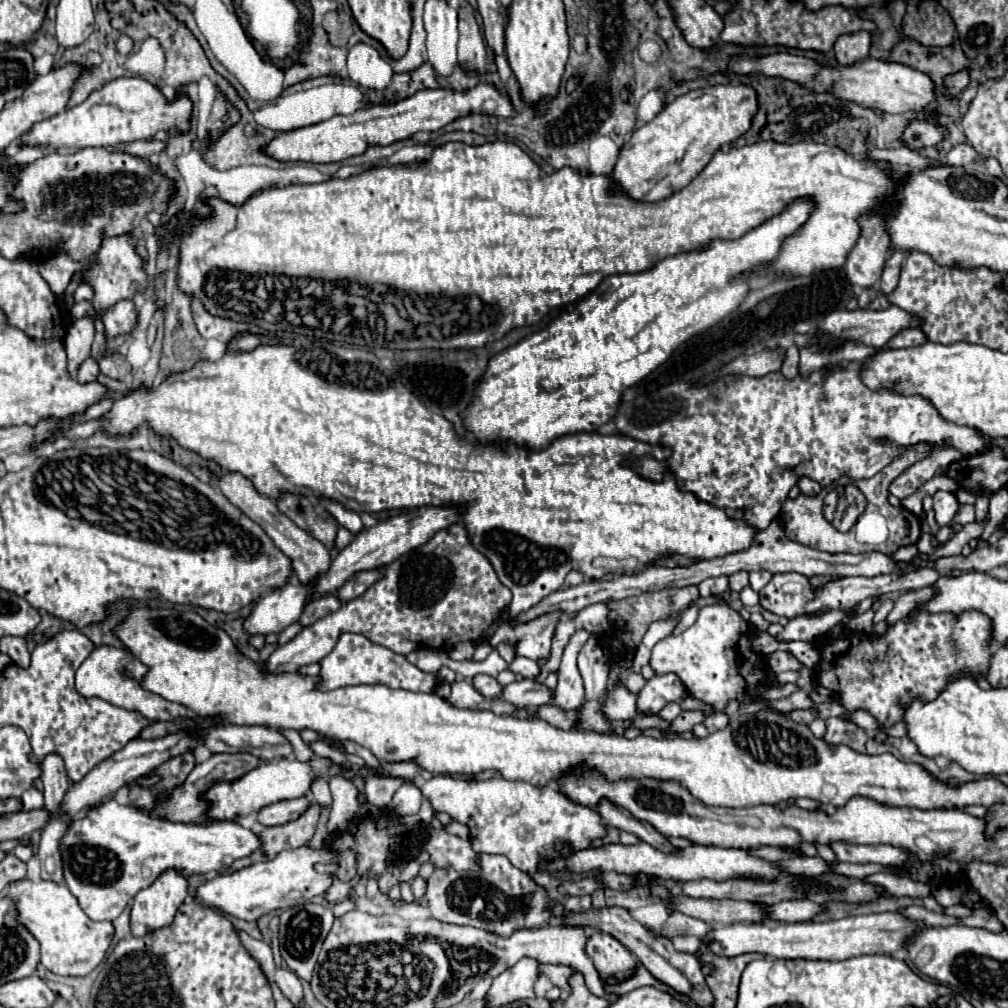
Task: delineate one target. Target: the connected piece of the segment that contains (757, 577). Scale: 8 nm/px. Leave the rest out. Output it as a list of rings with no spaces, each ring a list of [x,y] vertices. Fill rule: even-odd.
[[[750,571],[750,585],[754,591],[760,591],[768,581],[770,581],[772,573],[770,571]]]

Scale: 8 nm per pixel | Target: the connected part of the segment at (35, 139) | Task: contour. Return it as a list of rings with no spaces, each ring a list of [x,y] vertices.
[[[114,79],[94,91],[84,103],[34,123],[22,137],[24,147],[116,147],[130,141],[152,141],[156,133],[186,133],[192,123],[192,101],[186,93],[178,93],[168,101],[160,87],[146,79]]]

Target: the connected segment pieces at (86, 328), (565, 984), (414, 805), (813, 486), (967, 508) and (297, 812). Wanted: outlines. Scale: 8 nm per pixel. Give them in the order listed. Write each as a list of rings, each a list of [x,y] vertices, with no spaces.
[[[90,317],[76,319],[66,337],[64,337],[64,347],[68,353],[68,373],[70,377],[76,377],[78,367],[82,365],[84,359],[90,357],[90,347],[94,341],[94,323]]]
[[[538,965],[540,975],[546,975],[554,985],[558,985],[564,997],[570,995],[570,977],[574,975],[572,967],[552,967],[552,965]]]
[[[406,781],[394,793],[392,803],[388,805],[388,811],[396,811],[396,815],[412,815],[420,809],[420,803],[422,803],[420,789],[414,783]]]
[[[802,477],[802,479],[798,481],[798,487],[800,487],[800,491],[806,493],[806,495],[818,495],[818,493],[822,491],[822,487],[820,487],[814,479],[810,479],[810,477]]]
[[[960,505],[958,513],[956,513],[956,517],[954,517],[954,523],[964,525],[964,523],[970,523],[970,521],[974,521],[974,519],[976,519],[974,505]]]
[[[288,799],[288,801],[280,801],[280,803],[272,803],[264,809],[258,811],[258,823],[270,827],[270,825],[284,825],[292,819],[298,819],[306,807],[308,807],[308,799]]]

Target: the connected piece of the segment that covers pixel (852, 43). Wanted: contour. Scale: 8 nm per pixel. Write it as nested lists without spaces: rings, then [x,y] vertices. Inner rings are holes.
[[[856,31],[856,33],[844,33],[834,43],[836,61],[840,65],[852,65],[856,61],[862,61],[870,53],[870,39],[872,35],[868,31]]]

